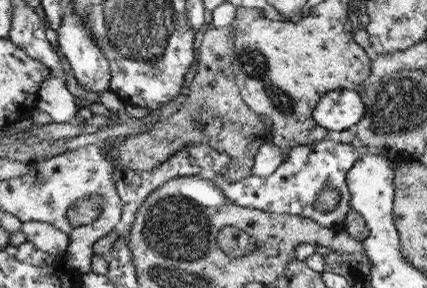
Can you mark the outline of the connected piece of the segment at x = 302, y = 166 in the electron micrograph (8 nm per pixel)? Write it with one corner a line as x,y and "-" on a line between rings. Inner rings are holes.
321,140
306,146
297,146
289,151
281,165
267,177
251,174
237,182
230,182
225,176
214,174
211,181
217,184
224,195
241,207
270,211
274,214
289,214
295,217
311,219
323,228
344,230
348,211
351,210
351,191
347,184
347,173
361,158
369,152
375,153
374,147
358,143
346,144
-
325,187
334,187
340,193
340,202
331,211
318,210
316,197

